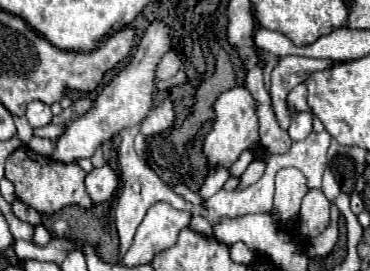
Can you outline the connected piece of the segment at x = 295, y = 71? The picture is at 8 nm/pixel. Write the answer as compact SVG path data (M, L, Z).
M283 57L279 65L271 73L271 99L273 99L273 109L277 115L277 121L283 129L289 129L291 115L285 109L285 97L287 93L303 83L311 73L315 71L325 71L343 61L331 61L331 59L309 59L309 57Z

